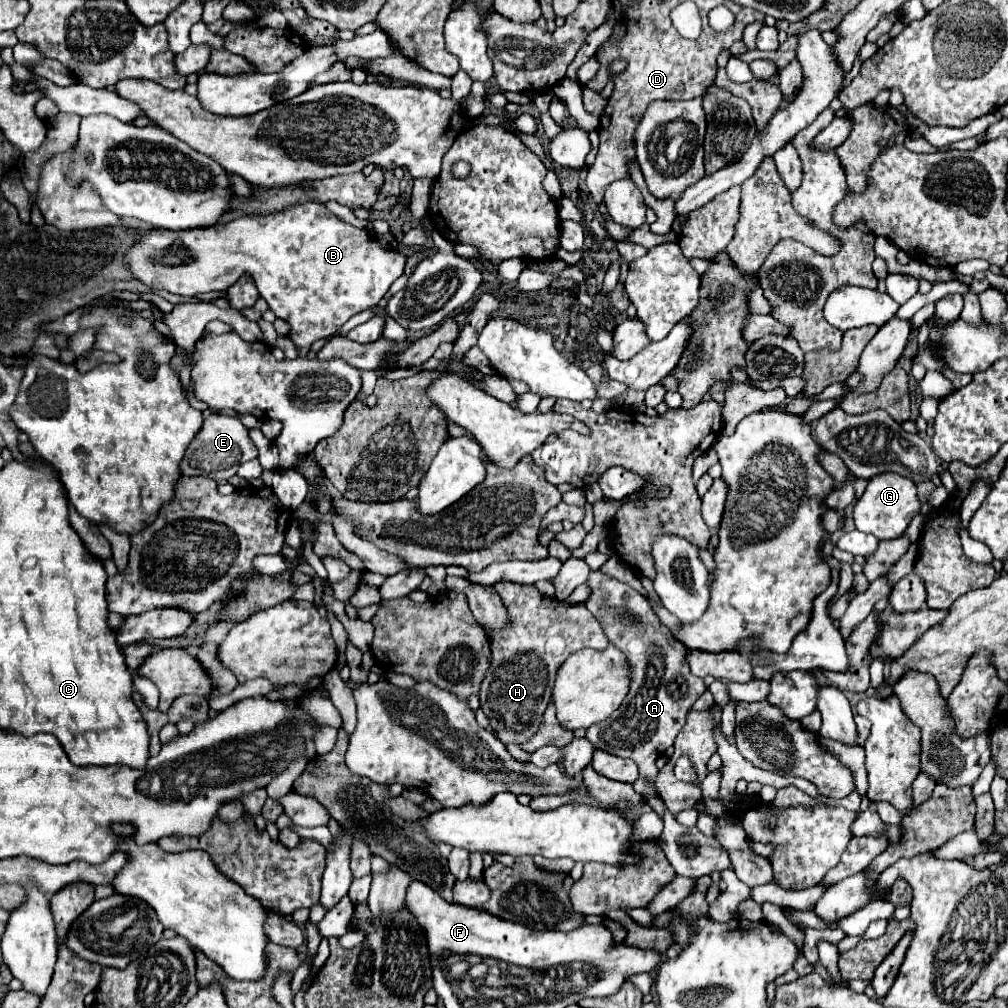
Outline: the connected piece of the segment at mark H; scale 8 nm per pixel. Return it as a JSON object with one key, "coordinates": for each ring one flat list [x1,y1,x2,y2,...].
{"coordinates":[[500,580,494,588,508,608,510,628,488,634,492,664,480,688,480,708,488,716,490,728,494,728,500,742,526,744,542,724,558,668,572,652,582,648,604,650,608,640,584,604,564,604,556,598,546,598,530,584]]}

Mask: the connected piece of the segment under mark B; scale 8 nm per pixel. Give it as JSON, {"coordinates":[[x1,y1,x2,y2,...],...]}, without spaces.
{"coordinates":[[314,202,300,204,296,208,286,208,282,212,270,214,270,216,244,216,244,218,232,220,228,224,218,224,216,228,212,226,212,228,196,228,196,230,184,230,184,232,170,232,170,230,156,230,156,228,152,228,152,230,134,230,134,244,128,248,128,252,124,256,126,266,130,268,130,272,132,272,132,276,136,280,140,280,142,284,146,284,152,290,168,290,172,294,182,294,182,296,196,296,196,294,206,294,206,292,228,290,244,272,248,272,256,280,256,288,258,288,260,296,268,302,268,306,276,314,276,318,282,318,292,326,288,336,298,346,300,356,306,356,310,346,316,340,334,336,344,326,344,322,348,322,348,318,352,318,354,314,380,304,380,300,386,296,386,292,392,286,392,282,402,276,404,266,406,266,406,258,408,256,404,256,402,252,386,252,386,250,382,250,378,240,376,240,376,236,370,236,370,234,366,234,366,232,362,232,362,230,338,220,332,212,328,212,328,208,324,204,314,204]]}

